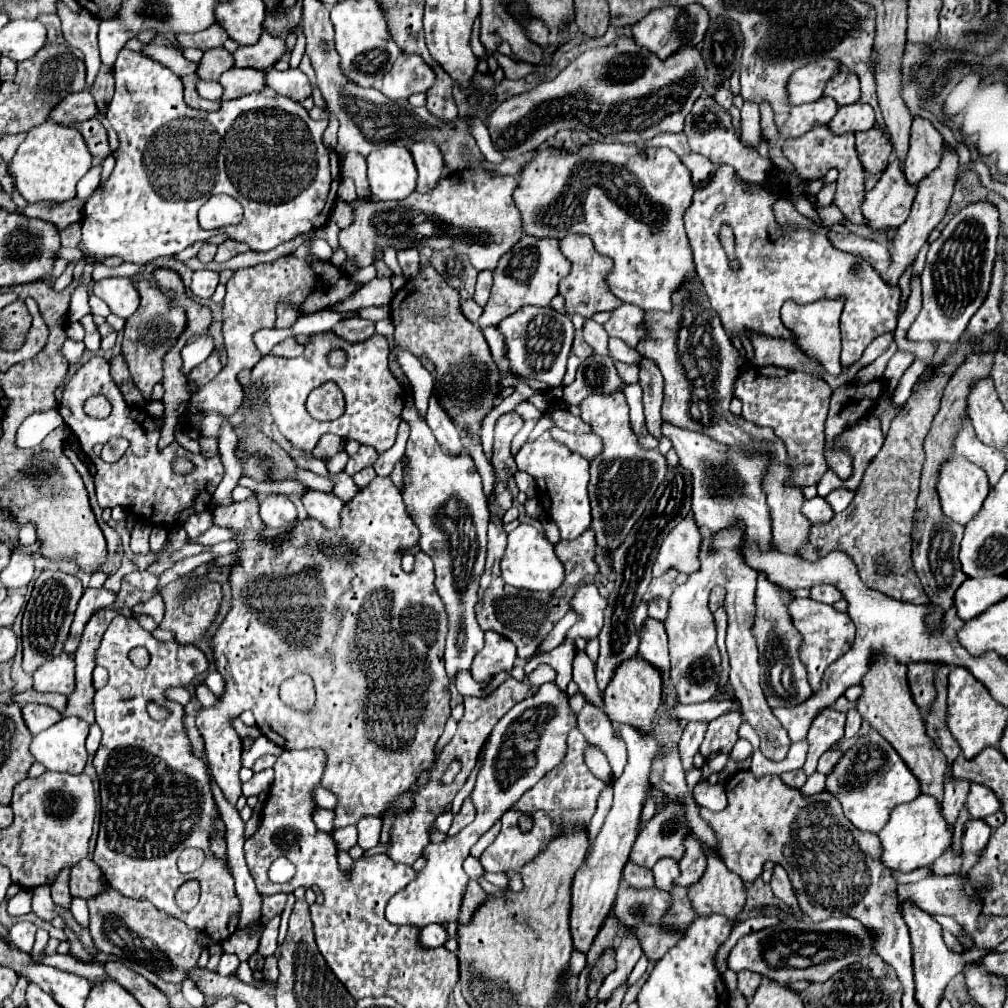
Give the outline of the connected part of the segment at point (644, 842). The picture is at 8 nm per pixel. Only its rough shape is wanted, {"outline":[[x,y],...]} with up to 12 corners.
{"outline":[[667,802],[643,826],[629,858],[653,868],[679,862],[683,826],[679,806]]}

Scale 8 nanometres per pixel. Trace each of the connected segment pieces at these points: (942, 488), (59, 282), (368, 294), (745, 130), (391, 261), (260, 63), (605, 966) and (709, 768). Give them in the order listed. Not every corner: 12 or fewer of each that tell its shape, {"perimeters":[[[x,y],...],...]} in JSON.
{"perimeters":[[[973,462],[941,464],[937,494],[943,514],[967,524],[989,494]],[[69,262],[65,272],[53,282],[53,290],[65,290],[73,280],[77,262]],[[373,278],[353,296],[329,306],[359,310],[387,306],[391,280]],[[755,102],[741,108],[741,144],[761,144],[761,114]],[[387,246],[383,260],[394,274],[403,275],[397,260],[397,251]],[[263,32],[233,52],[235,68],[271,68],[285,54],[283,38]],[[607,950],[597,958],[589,972],[587,996],[595,998],[605,976],[615,964],[615,950]],[[717,756],[703,766],[701,780],[719,772],[729,756]]]}

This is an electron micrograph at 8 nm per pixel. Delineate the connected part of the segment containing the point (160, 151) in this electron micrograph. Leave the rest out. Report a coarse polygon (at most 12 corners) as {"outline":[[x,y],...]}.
{"outline":[[125,48],[111,176],[85,200],[91,262],[147,264],[223,226],[267,252],[327,224],[327,120],[271,88],[217,112]]}

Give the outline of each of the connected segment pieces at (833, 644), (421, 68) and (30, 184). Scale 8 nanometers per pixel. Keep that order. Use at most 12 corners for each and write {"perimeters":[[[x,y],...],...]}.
{"perimeters":[[[811,598],[787,606],[811,690],[851,648],[855,624]],[[401,54],[381,92],[407,100],[427,92],[435,74],[417,54]],[[31,128],[11,160],[29,204],[61,204],[91,168],[79,130]]]}

